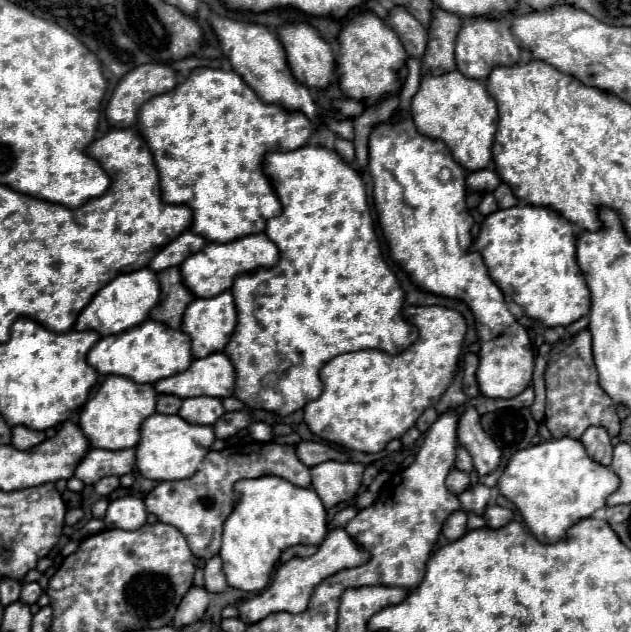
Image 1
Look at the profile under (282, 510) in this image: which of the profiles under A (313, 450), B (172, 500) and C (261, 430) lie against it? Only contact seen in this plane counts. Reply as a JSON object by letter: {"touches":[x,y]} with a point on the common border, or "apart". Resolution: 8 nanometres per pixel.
{"A":"apart","B":{"touches":[239,497]},"C":"apart"}

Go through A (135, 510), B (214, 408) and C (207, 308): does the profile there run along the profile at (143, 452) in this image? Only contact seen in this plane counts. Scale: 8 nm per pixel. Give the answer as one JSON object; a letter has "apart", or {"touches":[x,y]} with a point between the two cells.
{"A":"apart","B":{"touches":[193,423]},"C":"apart"}

